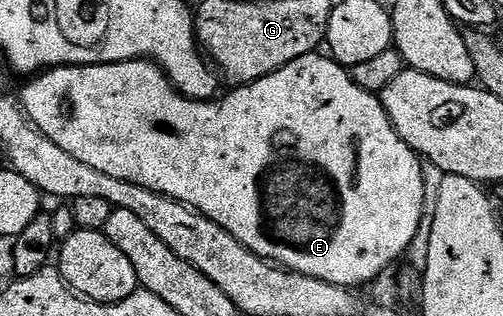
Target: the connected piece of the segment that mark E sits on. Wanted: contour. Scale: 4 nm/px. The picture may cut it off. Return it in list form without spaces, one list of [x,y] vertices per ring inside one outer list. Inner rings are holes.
[[[321,54],[299,57],[291,61],[291,65],[283,65],[283,69],[259,81],[234,86],[230,95],[222,94],[214,99],[189,99],[181,94],[164,71],[151,59],[96,63],[90,67],[54,67],[30,78],[26,82],[29,84],[22,89],[21,95],[19,94],[19,102],[30,121],[47,137],[51,137],[51,141],[55,141],[59,149],[71,153],[75,161],[83,161],[83,165],[91,165],[91,169],[99,169],[99,173],[107,173],[107,177],[115,177],[119,181],[127,181],[143,189],[151,189],[155,193],[194,207],[198,213],[215,221],[215,225],[227,229],[227,233],[231,233],[235,241],[251,249],[251,253],[255,253],[260,259],[267,259],[287,271],[303,273],[307,277],[315,277],[331,285],[357,289],[360,283],[369,283],[376,275],[383,274],[412,245],[413,238],[420,231],[422,234],[421,218],[424,215],[426,218],[427,215],[424,171],[426,168],[417,152],[405,144],[403,137],[399,137],[380,98],[372,91],[359,89],[359,85],[355,85],[352,74],[346,68],[328,54]]]

